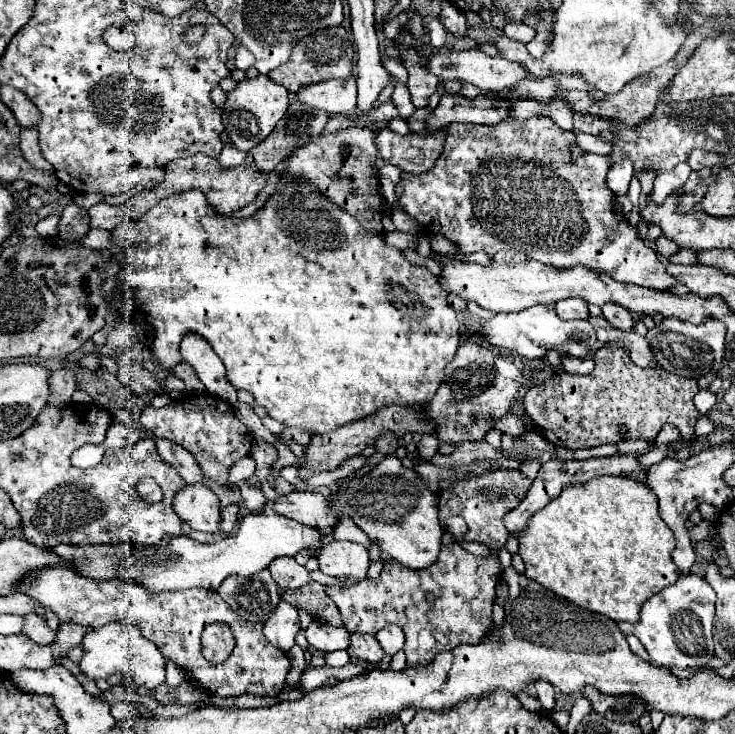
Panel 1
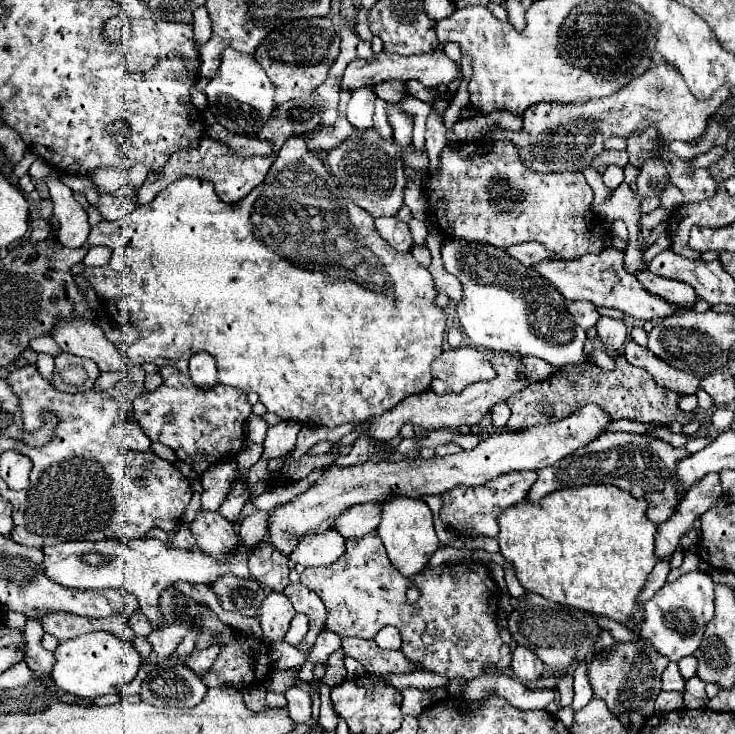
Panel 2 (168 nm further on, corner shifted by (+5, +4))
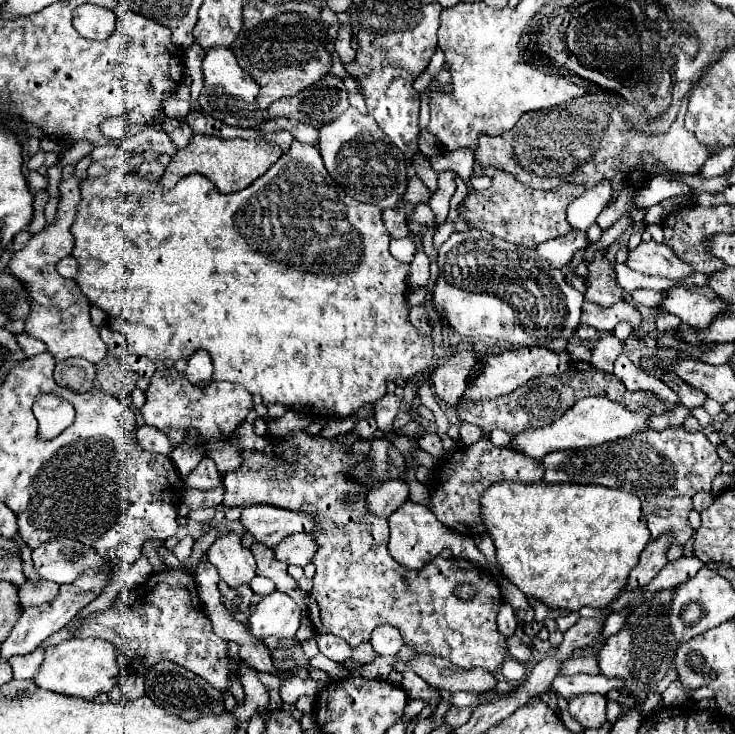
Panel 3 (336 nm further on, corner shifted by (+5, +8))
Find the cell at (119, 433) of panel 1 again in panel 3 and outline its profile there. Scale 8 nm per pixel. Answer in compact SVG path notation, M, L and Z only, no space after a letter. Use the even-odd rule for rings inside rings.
M147 424L139 426L137 432L135 432L135 436L137 436L139 446L143 450L147 450L147 452L169 454L173 450L173 444L169 442L169 438L165 438L165 434L159 434L159 430L153 428L153 426L147 426Z

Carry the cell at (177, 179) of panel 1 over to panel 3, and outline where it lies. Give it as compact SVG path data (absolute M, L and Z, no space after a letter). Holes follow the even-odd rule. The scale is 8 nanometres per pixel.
M195 134L189 144L185 148L181 148L173 158L171 162L167 164L165 168L165 174L163 178L159 180L159 186L169 190L173 188L179 178L187 176L187 174L193 174L193 172L199 172L203 176L207 176L217 188L219 192L239 192L243 188L247 188L253 180L257 180L259 176L263 176L269 166L279 160L281 156L281 148L277 144L271 144L271 142L249 142L249 140L223 140L223 138L217 138L217 136L205 136L205 134Z

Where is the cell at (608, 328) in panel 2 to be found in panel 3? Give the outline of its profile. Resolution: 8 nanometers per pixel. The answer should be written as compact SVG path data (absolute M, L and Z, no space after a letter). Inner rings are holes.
M607 332L599 338L595 348L591 350L591 364L603 372L613 372L613 362L621 352L623 342L613 332Z

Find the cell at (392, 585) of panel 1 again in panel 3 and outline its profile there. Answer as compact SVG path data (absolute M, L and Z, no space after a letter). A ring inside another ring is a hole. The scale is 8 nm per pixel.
M293 432L291 436L287 436L287 440L271 442L263 452L245 450L241 456L243 464L235 472L229 472L223 480L225 506L245 508L249 506L249 502L267 502L281 508L319 514L317 530L313 532L317 540L317 554L313 556L317 572L313 576L313 590L309 596L309 620L319 634L329 632L343 638L349 646L359 646L363 642L369 642L371 632L377 626L391 624L401 632L405 644L415 652L447 658L451 664L463 670L483 668L495 674L495 670L503 664L509 652L505 636L501 636L497 630L497 614L503 602L499 582L489 570L475 566L465 558L445 560L437 556L419 572L411 572L397 564L387 550L387 520L373 518L373 514L365 510L365 494L361 494L357 486L349 486L349 482L345 482L345 466L355 466L365 456L349 454L349 448L339 444L335 438L327 440L321 436L309 436L307 432ZM401 576L405 576L409 582L403 584ZM463 584L469 584L475 590L473 598L463 600L455 596L455 590Z

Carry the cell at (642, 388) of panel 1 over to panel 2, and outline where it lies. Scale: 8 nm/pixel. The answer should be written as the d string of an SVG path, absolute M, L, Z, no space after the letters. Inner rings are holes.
M623 354L615 358L615 370L607 372L601 370L599 366L591 362L583 364L573 364L573 366L563 366L559 368L553 376L549 376L543 382L531 384L527 390L515 394L509 400L509 410L511 418L507 420L509 430L525 430L535 424L547 424L547 422L557 422L563 420L565 416L571 416L585 404L599 404L605 412L609 412L615 420L617 418L627 418L635 422L659 422L659 424L687 424L693 420L693 412L681 412L677 408L679 394L661 388L655 384L655 380L641 368L635 368L627 362Z

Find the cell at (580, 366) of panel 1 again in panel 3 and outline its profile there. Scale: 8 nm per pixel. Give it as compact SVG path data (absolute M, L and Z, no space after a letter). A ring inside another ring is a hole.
M621 354L621 356L615 360L615 370L613 370L613 374L615 374L617 378L621 378L623 384L625 384L629 390L649 390L649 392L653 392L657 398L665 400L665 402L671 404L671 406L679 404L677 394L675 394L669 386L665 386L657 376L643 372L643 370L641 370L637 364L633 364L625 354Z

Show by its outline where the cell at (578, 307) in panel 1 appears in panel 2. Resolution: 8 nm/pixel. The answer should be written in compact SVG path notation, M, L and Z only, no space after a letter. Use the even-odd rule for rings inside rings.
M567 302L567 310L575 318L575 322L585 330L597 324L599 312L591 302Z

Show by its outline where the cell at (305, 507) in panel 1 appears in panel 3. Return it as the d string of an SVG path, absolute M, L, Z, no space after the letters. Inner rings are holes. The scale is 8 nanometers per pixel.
M391 478L377 486L377 490L369 490L367 494L367 512L377 518L387 518L393 514L405 500L409 498L409 488L403 480Z

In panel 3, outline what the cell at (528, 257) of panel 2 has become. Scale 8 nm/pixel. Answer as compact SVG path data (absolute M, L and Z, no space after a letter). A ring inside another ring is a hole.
M577 230L571 236L561 236L561 238L553 238L543 244L537 244L535 252L539 256L545 256L547 262L553 262L553 266L557 266L561 270L571 260L571 256L585 246L589 246L587 234Z

